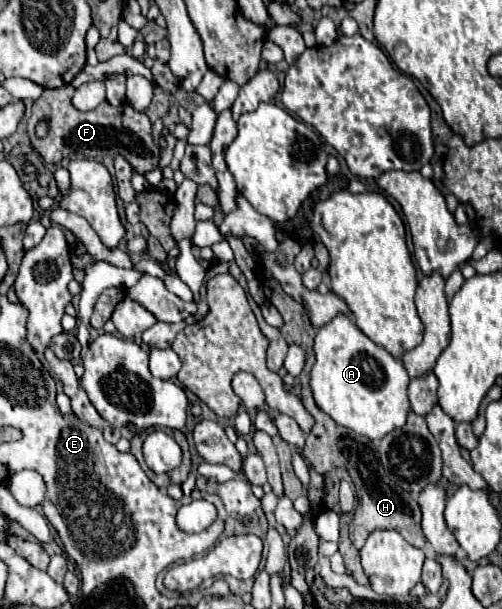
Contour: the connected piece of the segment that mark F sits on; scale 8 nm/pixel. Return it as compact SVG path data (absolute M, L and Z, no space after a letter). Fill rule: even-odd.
M71 84L57 89L45 89L43 94L35 100L31 108L31 118L27 122L27 134L31 146L43 156L47 166L59 166L65 158L89 158L99 160L103 156L123 156L135 172L143 174L153 170L159 164L161 150L151 134L151 120L145 112L137 112L129 102L115 108L109 102L103 102L91 112L79 112L71 106L71 98L75 88ZM39 120L49 122L49 134L39 140L35 136L35 124Z

